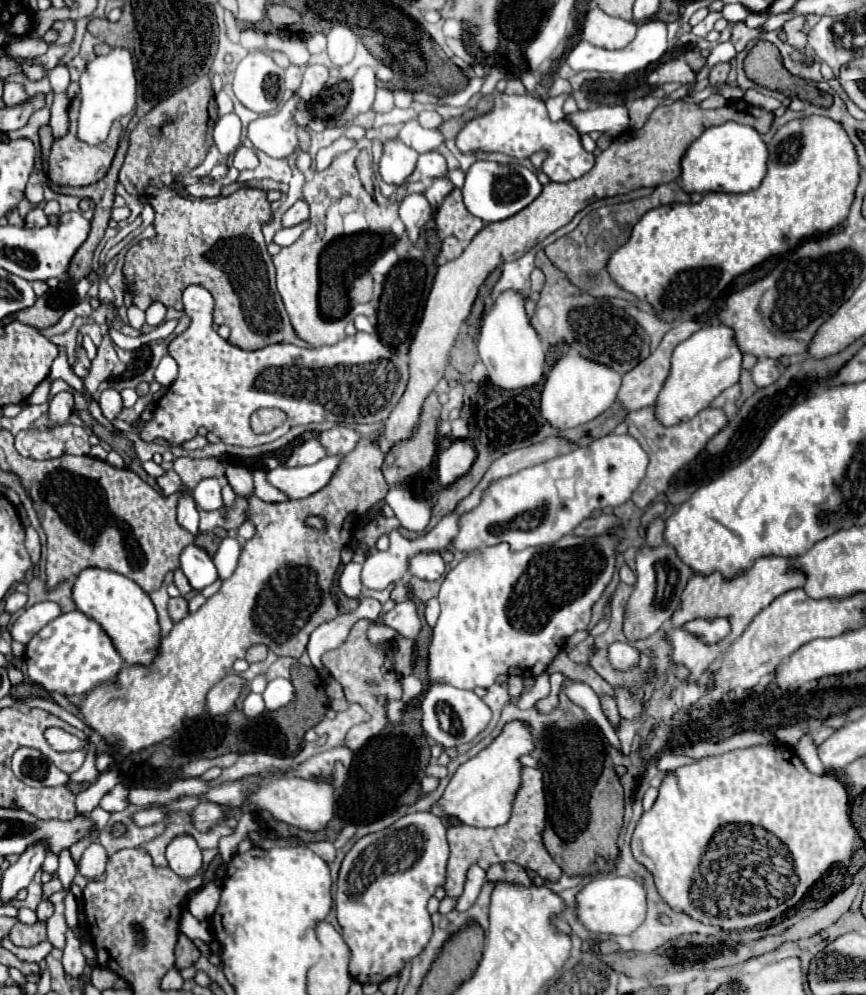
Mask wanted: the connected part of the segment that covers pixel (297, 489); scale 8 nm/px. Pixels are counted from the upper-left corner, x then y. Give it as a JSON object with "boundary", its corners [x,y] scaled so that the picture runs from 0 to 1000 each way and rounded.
{"boundary":[[[374,459],[356,469],[319,469],[309,473],[309,483],[319,491],[323,491],[333,504],[351,502],[365,493],[370,493],[383,479],[393,465],[393,459]]]}

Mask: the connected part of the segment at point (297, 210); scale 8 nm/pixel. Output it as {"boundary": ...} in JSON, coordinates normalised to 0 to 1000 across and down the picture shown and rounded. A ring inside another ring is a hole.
{"boundary":[[[344,200],[344,202],[339,204],[339,208],[335,208],[335,210],[330,212],[326,224],[328,224],[328,228],[337,228],[337,226],[351,222],[353,218],[356,218],[356,204],[353,204],[351,200]]]}

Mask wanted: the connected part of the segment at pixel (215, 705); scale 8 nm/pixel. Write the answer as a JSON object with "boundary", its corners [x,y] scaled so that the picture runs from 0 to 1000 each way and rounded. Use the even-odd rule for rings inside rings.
{"boundary":[[[273,676],[261,678],[254,686],[249,686],[240,698],[238,698],[238,717],[242,721],[252,721],[252,719],[263,719],[270,709],[273,703],[277,701],[279,692],[286,688],[286,684]]]}

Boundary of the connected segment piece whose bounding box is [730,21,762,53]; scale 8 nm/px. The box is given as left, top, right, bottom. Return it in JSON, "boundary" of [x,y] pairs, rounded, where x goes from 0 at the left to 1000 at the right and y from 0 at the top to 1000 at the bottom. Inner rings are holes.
{"boundary":[[[852,21],[852,23],[848,23],[848,27],[845,27],[845,35],[843,35],[843,43],[850,47],[850,53],[855,53],[855,51],[859,51],[859,47],[864,45],[864,41],[868,41],[868,39],[873,39],[873,37],[878,37],[880,35],[880,29],[868,29],[868,27],[864,27],[859,21]]]}

